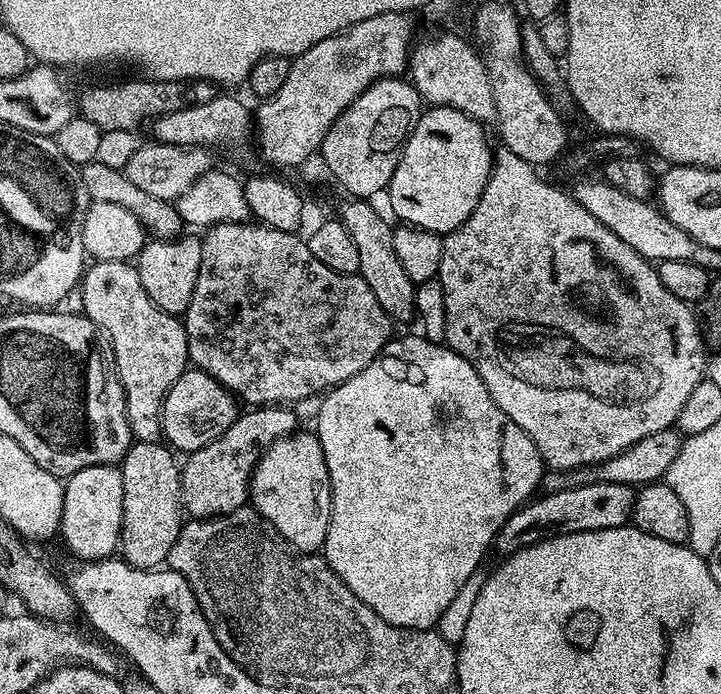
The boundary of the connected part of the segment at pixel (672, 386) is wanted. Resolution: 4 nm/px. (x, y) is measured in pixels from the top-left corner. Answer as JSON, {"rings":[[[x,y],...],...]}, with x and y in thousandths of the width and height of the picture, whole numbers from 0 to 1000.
{"rings":[[[695,212],[687,220],[682,255],[674,262],[674,274],[669,274],[669,285],[663,285],[663,297],[657,297],[652,314],[646,314],[641,326],[614,341],[613,383],[607,402],[619,429],[616,490],[620,500],[630,503],[641,516],[646,516],[646,522],[652,522],[652,527],[657,527],[657,533],[663,533],[663,545],[669,545],[674,562],[680,562],[680,573],[685,573],[691,586],[738,633],[755,663],[756,676],[768,680],[816,677],[842,669],[853,657],[890,637],[890,631],[902,631],[902,625],[913,625],[936,612],[940,597],[946,597],[946,585],[951,585],[951,573],[957,573],[957,568],[963,568],[963,556],[978,546],[978,483],[961,439],[935,429],[935,424],[918,412],[918,401],[913,401],[906,376],[874,360],[874,354],[868,354],[857,337],[835,326],[835,320],[829,320],[829,314],[824,314],[813,297],[799,290],[792,275],[781,277],[774,267],[753,259],[743,248],[748,246],[718,228],[718,222]]]}

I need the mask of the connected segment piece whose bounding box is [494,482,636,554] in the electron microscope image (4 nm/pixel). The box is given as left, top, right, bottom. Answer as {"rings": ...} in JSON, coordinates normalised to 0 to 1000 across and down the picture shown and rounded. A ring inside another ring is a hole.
{"rings":[[[803,697],[800,703],[781,703],[773,709],[749,712],[736,723],[727,728],[696,758],[696,764],[688,771],[687,794],[709,798],[724,793],[730,787],[743,784],[748,778],[756,778],[764,772],[779,769],[802,769],[813,764],[846,764],[847,761],[864,761],[875,751],[877,731],[882,722],[882,709],[875,697]]]}

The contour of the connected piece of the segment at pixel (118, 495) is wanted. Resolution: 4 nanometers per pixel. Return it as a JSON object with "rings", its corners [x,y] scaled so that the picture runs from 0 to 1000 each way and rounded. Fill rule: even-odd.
{"rings":[[[126,669],[114,677],[108,677],[100,686],[93,687],[87,693],[89,699],[89,722],[86,723],[86,746],[83,748],[82,777],[89,777],[89,784],[101,795],[105,807],[147,807],[151,805],[162,794],[166,782],[166,759],[169,758],[169,683],[165,673],[158,669]]]}

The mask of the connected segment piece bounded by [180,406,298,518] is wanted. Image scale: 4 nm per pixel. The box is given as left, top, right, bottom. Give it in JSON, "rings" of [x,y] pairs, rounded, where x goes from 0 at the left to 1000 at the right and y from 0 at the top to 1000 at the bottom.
{"rings":[[[355,585],[338,592],[297,637],[259,653],[257,663],[261,664],[254,664],[250,676],[250,723],[262,745],[307,744],[340,731],[347,720],[344,695],[361,663],[361,653],[383,634],[412,621],[413,611],[404,586]]]}

